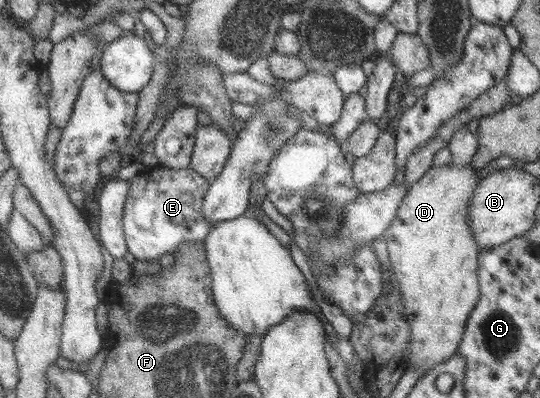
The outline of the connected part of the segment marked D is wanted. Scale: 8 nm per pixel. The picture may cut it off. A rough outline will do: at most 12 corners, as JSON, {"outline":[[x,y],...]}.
{"outline":[[471,165],[425,171],[380,236],[404,368],[458,351],[480,291]]}

